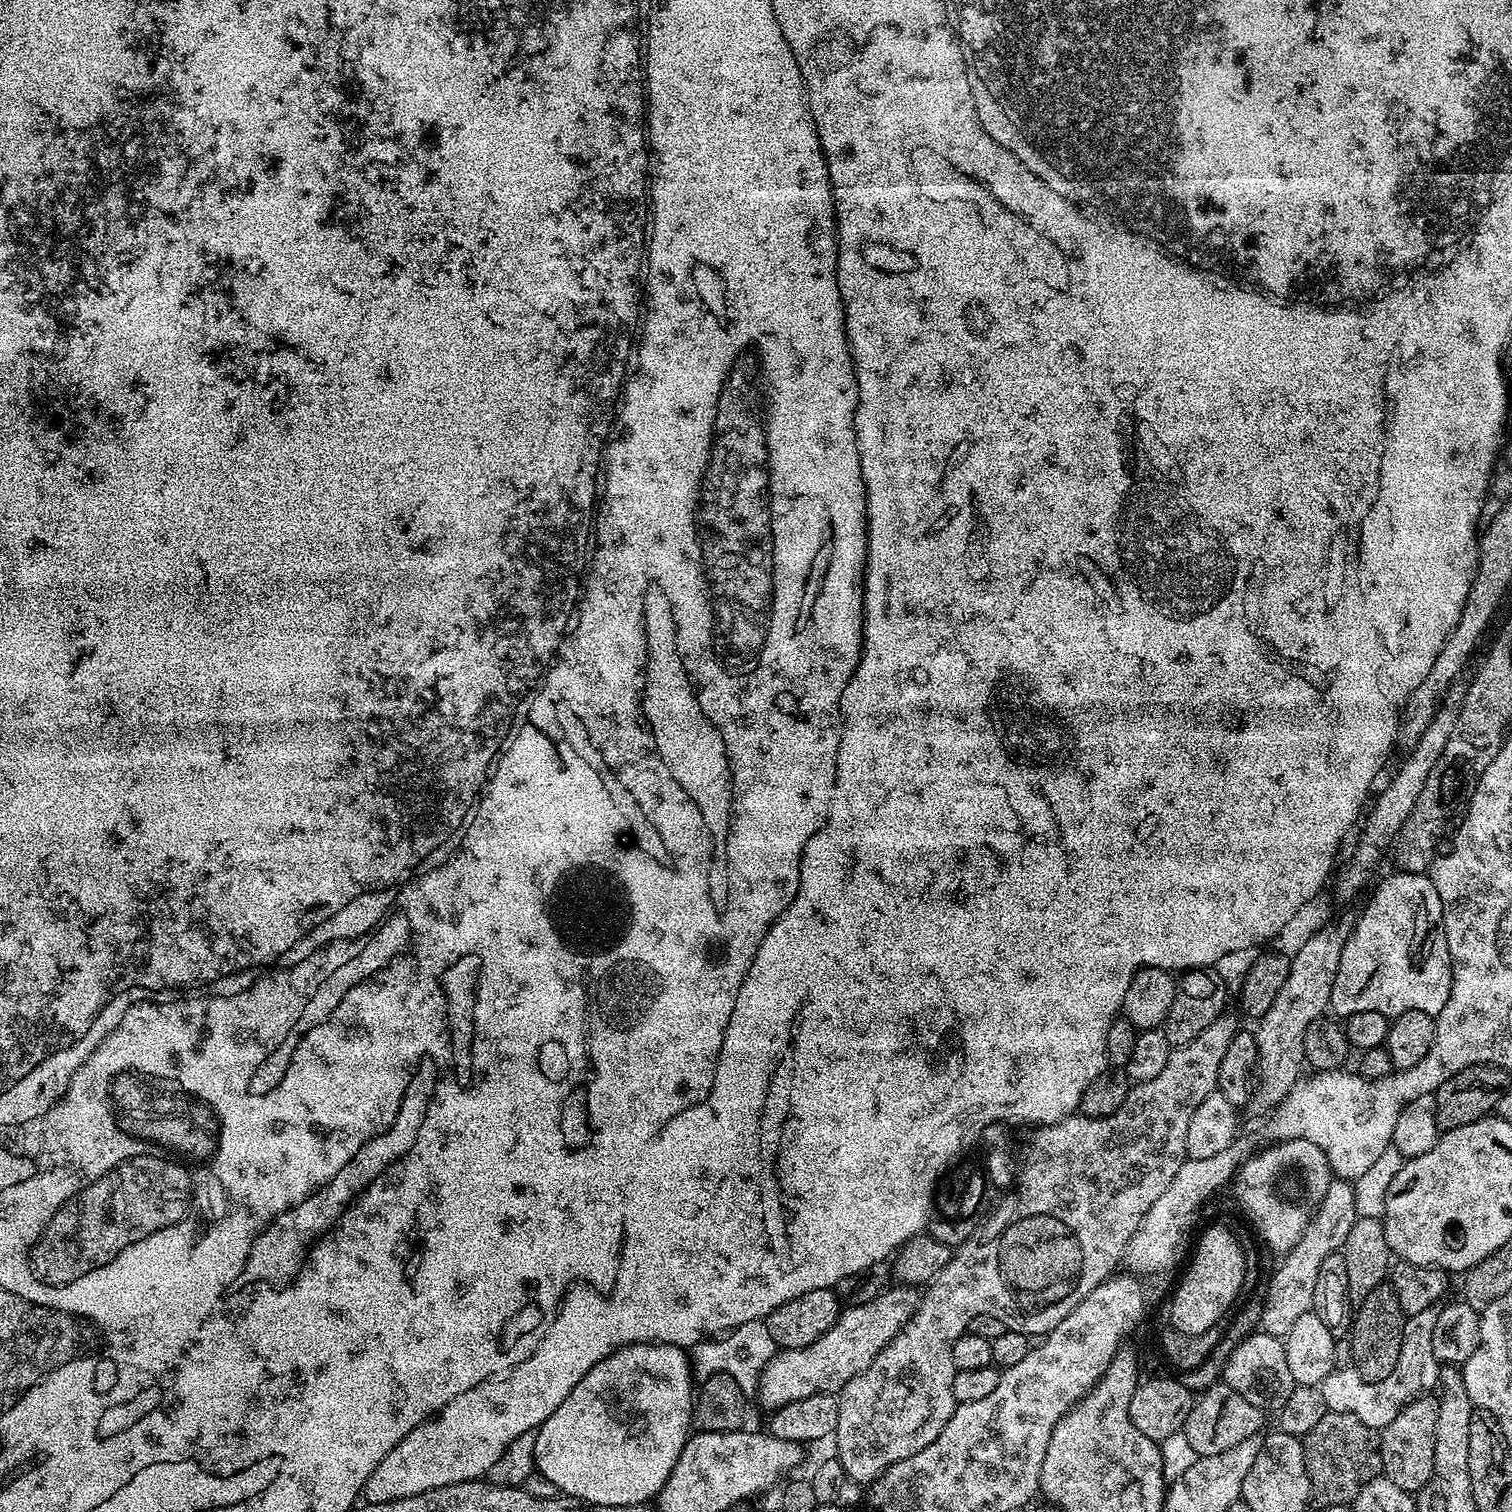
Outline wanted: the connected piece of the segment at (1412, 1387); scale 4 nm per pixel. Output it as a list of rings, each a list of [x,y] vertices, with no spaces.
[[[1439,1307],[1418,1310],[1418,1314],[1407,1317],[1404,1321],[1404,1341],[1402,1350],[1398,1354],[1398,1366],[1390,1378],[1382,1378],[1378,1382],[1366,1382],[1354,1367],[1333,1368],[1326,1378],[1319,1384],[1322,1398],[1326,1398],[1329,1412],[1342,1411],[1354,1414],[1366,1426],[1382,1430],[1394,1418],[1398,1418],[1400,1411],[1412,1400],[1431,1393],[1439,1385],[1440,1369],[1438,1358],[1434,1358],[1434,1322],[1438,1322]]]

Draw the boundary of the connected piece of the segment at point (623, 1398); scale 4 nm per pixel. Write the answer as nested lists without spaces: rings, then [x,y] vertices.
[[[627,1344],[625,1348],[619,1348],[616,1352],[611,1352],[602,1362],[598,1362],[566,1394],[566,1402],[546,1418],[536,1429],[536,1441],[534,1442],[534,1458],[536,1459],[536,1471],[545,1475],[546,1478],[554,1482],[560,1494],[571,1496],[577,1502],[586,1503],[589,1506],[630,1506],[631,1504],[646,1504],[653,1498],[660,1495],[662,1486],[670,1478],[678,1458],[682,1454],[684,1444],[687,1442],[692,1428],[692,1409],[694,1407],[694,1377],[692,1375],[692,1365],[690,1356],[685,1349],[669,1344]]]

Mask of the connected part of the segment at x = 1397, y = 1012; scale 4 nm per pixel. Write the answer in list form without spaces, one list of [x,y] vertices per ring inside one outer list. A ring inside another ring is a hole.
[[[1397,871],[1395,875],[1386,877],[1376,889],[1371,889],[1373,892],[1368,905],[1361,910],[1360,917],[1355,917],[1332,987],[1330,1008],[1333,1013],[1337,1012],[1337,1017],[1347,1018],[1362,1010],[1374,1010],[1389,1018],[1406,1014],[1406,1010],[1422,1010],[1437,1016],[1450,998],[1452,959],[1446,946],[1442,902],[1438,898],[1438,890],[1434,890],[1431,875],[1402,871]]]

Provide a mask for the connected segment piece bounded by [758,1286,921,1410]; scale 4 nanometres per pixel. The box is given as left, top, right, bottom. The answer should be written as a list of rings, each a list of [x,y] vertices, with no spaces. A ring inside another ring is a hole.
[[[892,1286],[874,1302],[854,1304],[841,1311],[838,1322],[810,1346],[798,1350],[785,1348],[766,1366],[764,1377],[760,1380],[758,1401],[767,1410],[775,1410],[798,1398],[810,1398],[814,1394],[836,1394],[850,1382],[850,1378],[861,1376],[874,1362],[874,1358],[900,1332],[902,1326],[920,1305],[921,1293],[912,1286]]]

